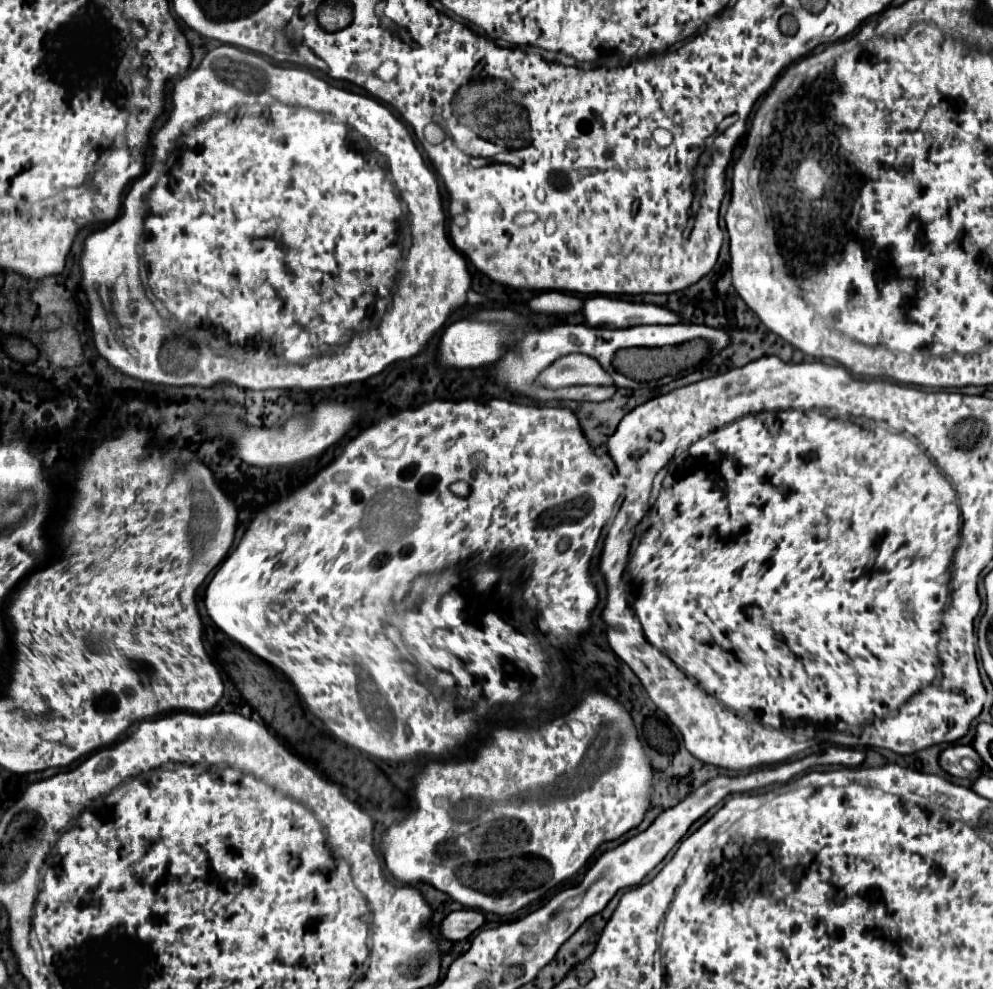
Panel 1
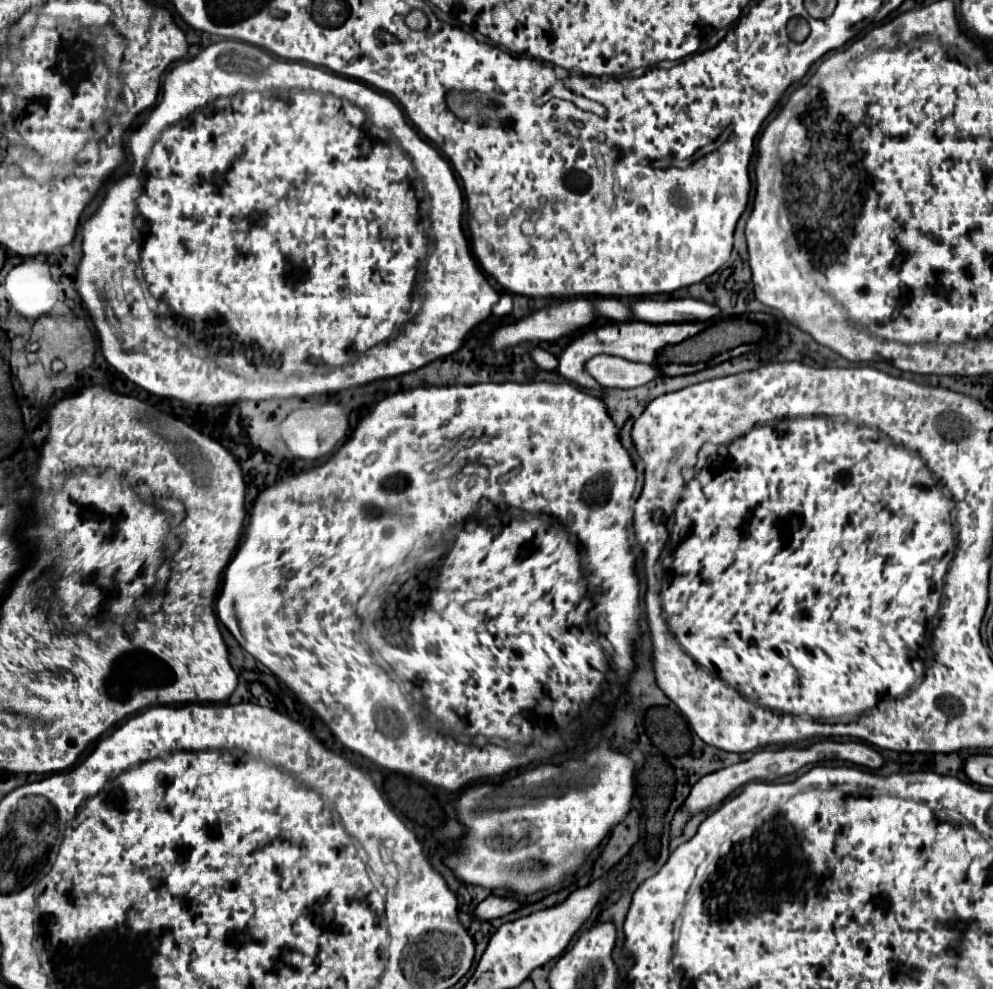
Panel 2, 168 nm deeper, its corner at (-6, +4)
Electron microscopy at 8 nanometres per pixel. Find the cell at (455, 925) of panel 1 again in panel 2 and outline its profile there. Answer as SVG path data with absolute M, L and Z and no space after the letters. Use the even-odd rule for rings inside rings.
M489 896L475 908L475 918L479 920L493 920L501 918L505 914L511 914L521 908L521 902L515 898L503 898L503 896Z

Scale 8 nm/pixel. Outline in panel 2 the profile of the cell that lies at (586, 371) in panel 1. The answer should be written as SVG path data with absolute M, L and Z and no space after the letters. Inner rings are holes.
M605 354L591 358L587 362L587 372L605 388L635 388L663 376L661 368L657 366Z

